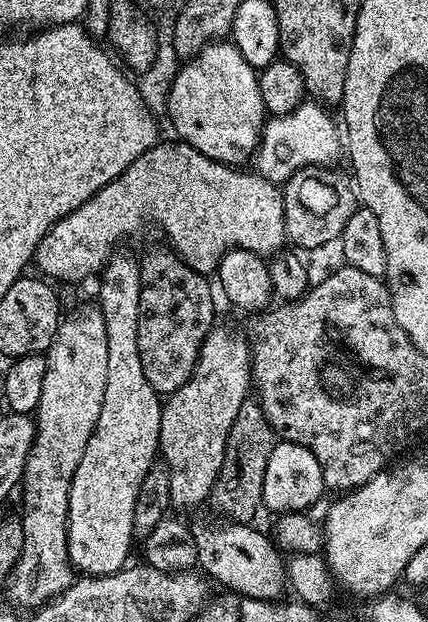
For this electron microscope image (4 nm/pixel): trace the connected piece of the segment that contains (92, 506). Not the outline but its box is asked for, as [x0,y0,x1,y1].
[68,253,163,576]

